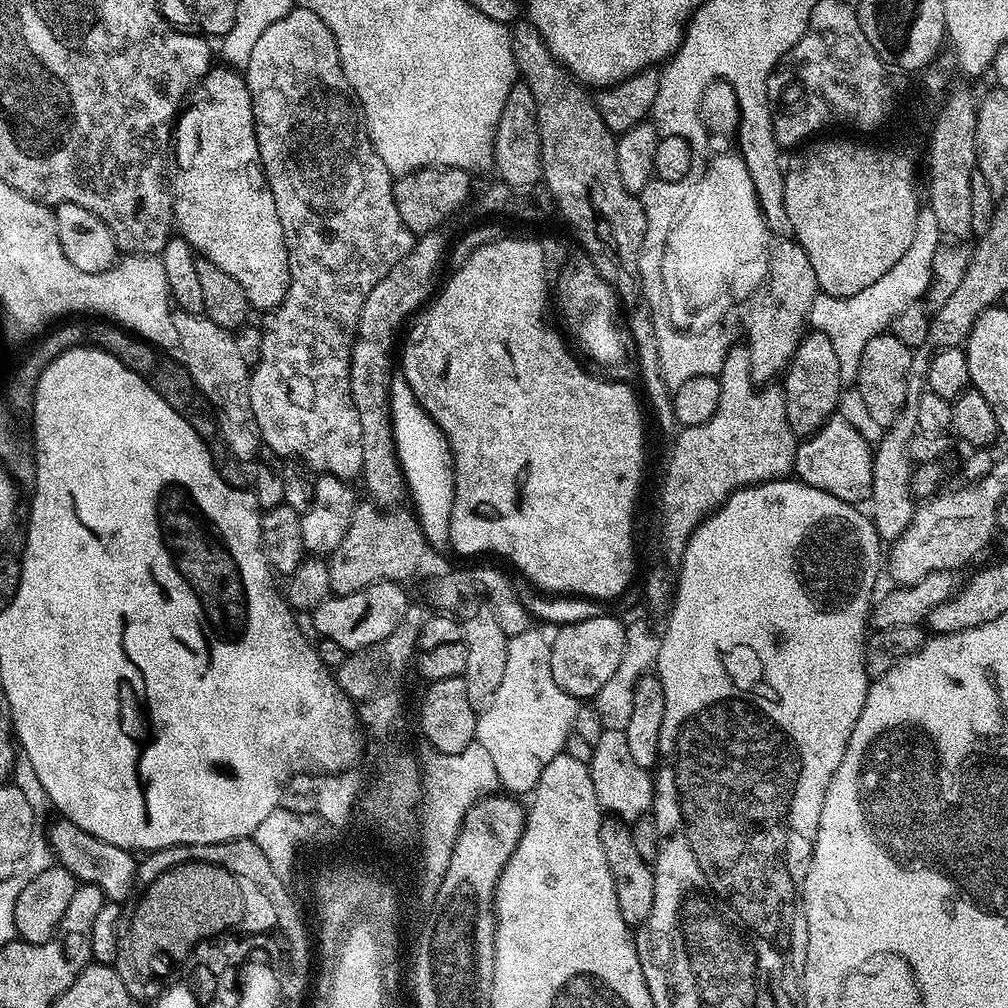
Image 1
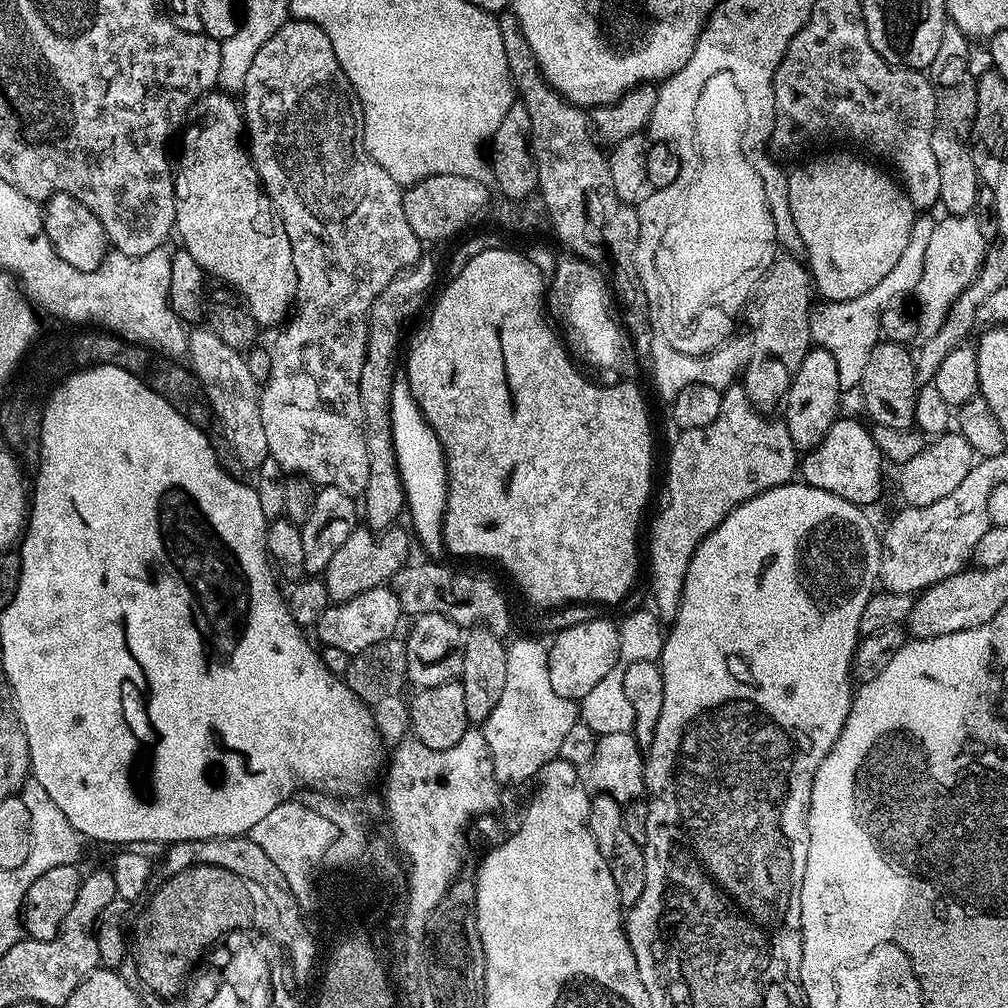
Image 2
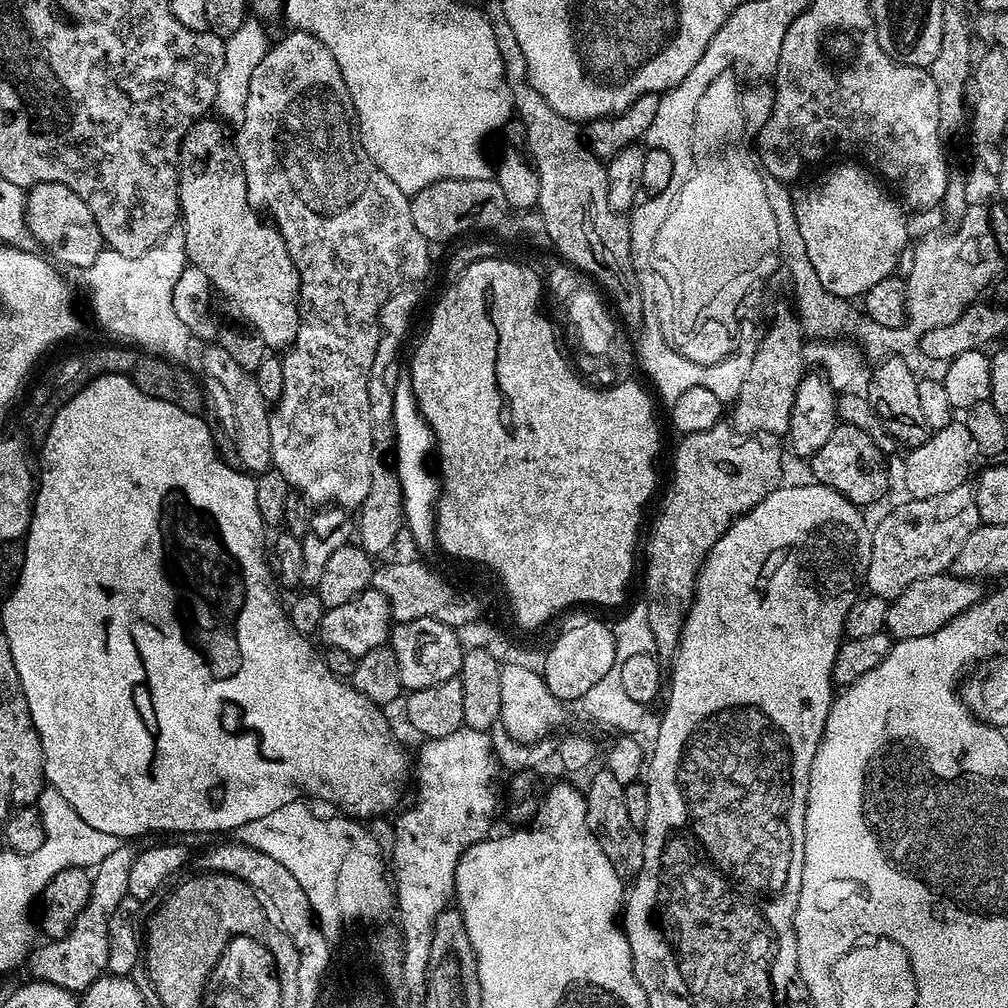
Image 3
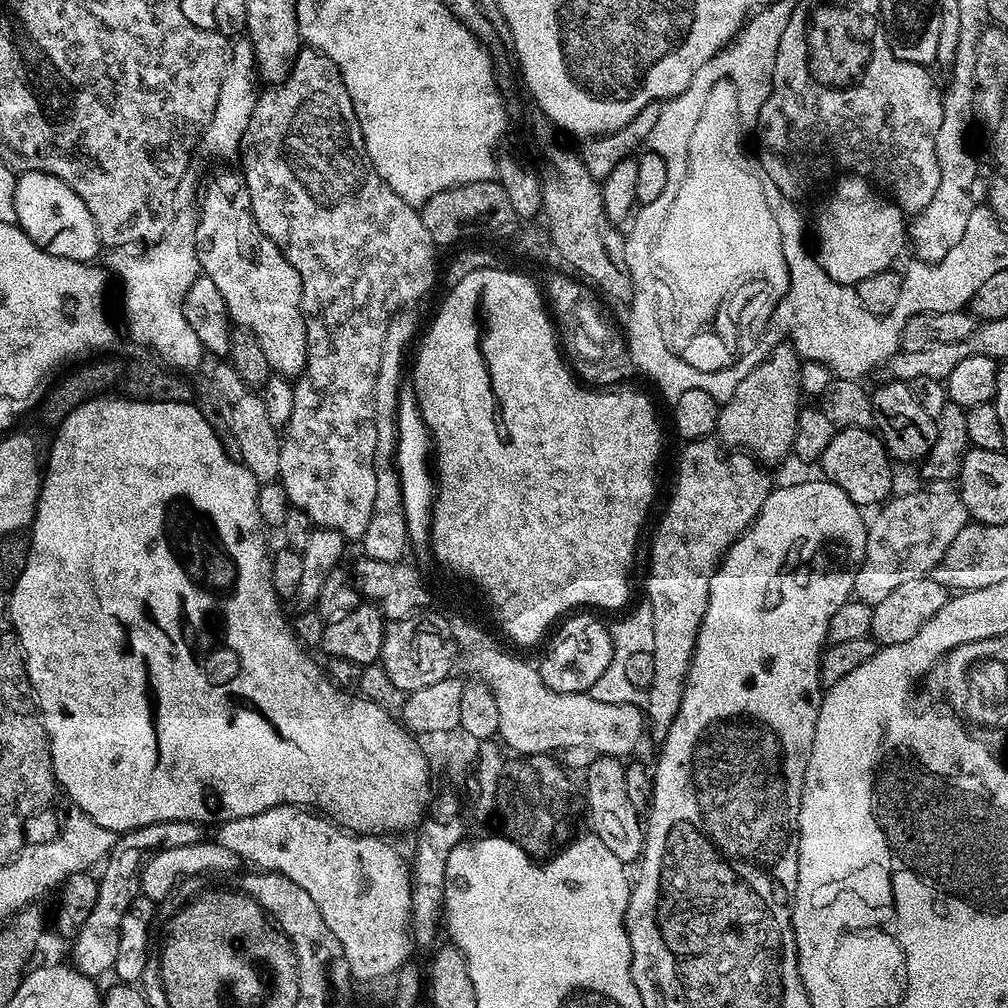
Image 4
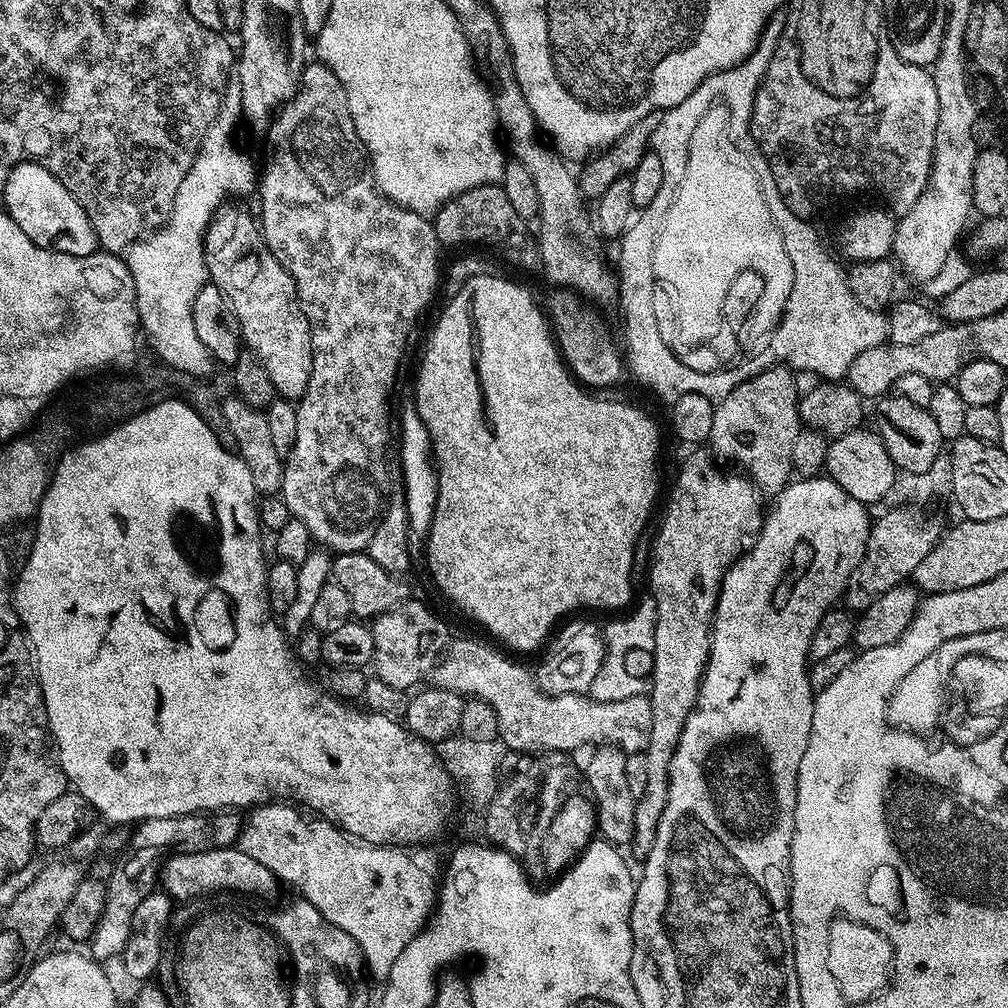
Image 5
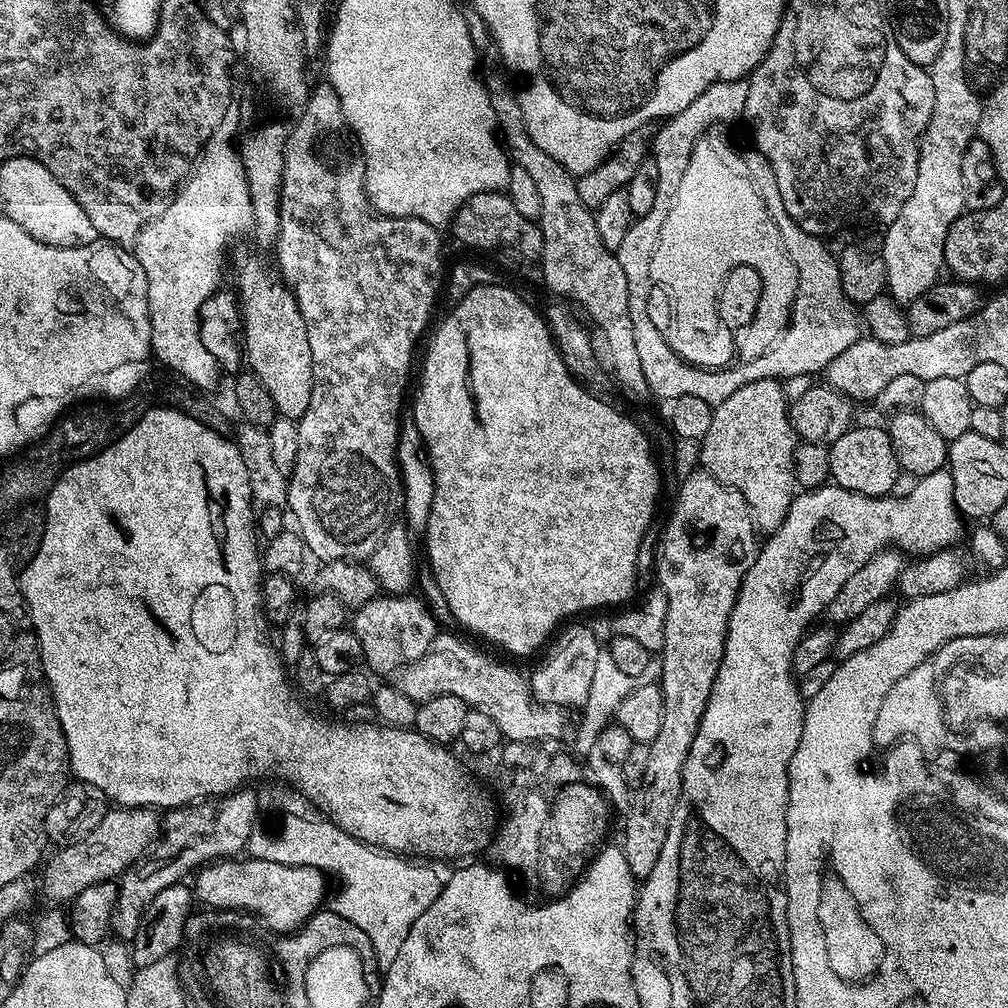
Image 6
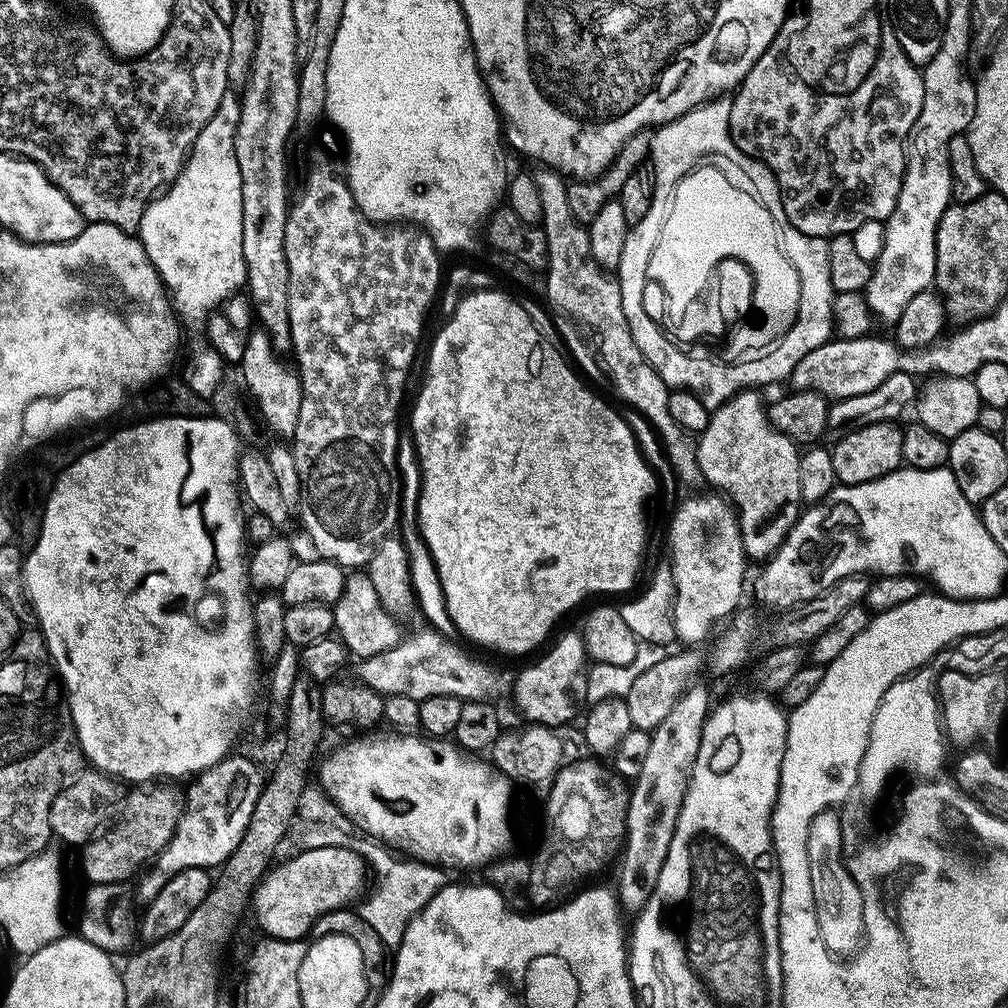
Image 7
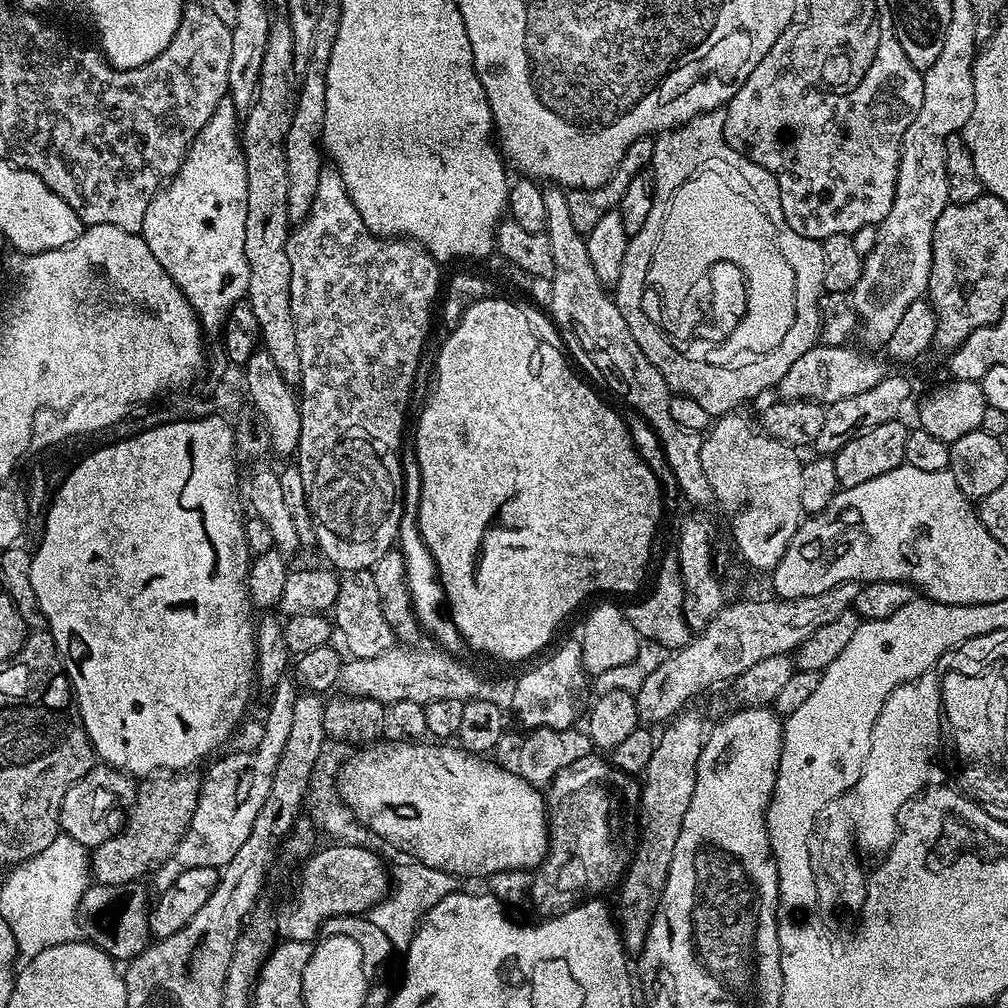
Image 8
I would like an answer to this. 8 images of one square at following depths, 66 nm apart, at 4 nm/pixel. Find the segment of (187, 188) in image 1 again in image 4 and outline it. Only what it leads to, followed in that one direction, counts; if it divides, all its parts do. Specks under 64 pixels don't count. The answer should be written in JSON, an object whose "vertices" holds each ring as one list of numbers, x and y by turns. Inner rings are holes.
{"vertices":[[239,171,216,172,209,178,208,185,205,188,203,185,202,195,198,200,198,215,196,217,196,257,200,263,202,275,210,278,210,282,214,282,214,286,218,286,222,298,226,302,229,320,232,321,233,325,239,326,243,331,250,333,256,340,257,349,262,354,266,354,266,362,268,363,269,369,275,375,277,372,280,376,292,376,291,378,299,377,300,373,304,371,306,358,308,357,308,335,306,334,306,326,304,325,304,310,300,306,302,302,302,278,298,274,298,270,294,270,294,266,290,266,290,262,284,257,282,250,278,250,278,246,274,246,274,242,270,238,266,238,266,234,262,234,258,222,252,217,250,194,248,193,248,187,246,186,244,177]]}

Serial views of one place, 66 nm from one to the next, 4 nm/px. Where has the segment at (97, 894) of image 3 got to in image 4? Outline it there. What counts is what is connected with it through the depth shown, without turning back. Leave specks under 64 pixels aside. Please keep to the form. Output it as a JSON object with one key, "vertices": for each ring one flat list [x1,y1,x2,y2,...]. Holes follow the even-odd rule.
{"vertices":[[171,820,170,822,154,822,150,826,138,826,123,833,103,861,104,873,99,873,98,902,94,902,94,910,90,910,90,918,82,922,78,934,71,941,72,960,77,972,84,976,100,978,103,972,111,973,114,969,114,958,118,958,118,934,122,926,122,918,126,910,132,907,133,900,141,895,140,870,142,858,153,852,174,850,174,846,190,846,194,842,205,839,206,832,199,824,188,820]]}

